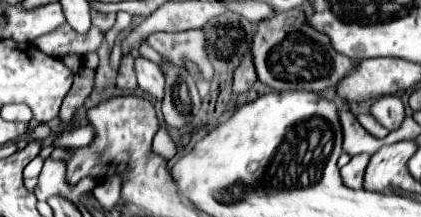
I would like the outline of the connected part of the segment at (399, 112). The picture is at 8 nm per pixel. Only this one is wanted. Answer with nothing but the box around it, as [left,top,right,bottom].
[371,96,405,130]

